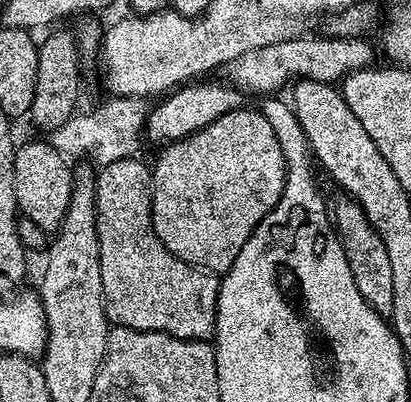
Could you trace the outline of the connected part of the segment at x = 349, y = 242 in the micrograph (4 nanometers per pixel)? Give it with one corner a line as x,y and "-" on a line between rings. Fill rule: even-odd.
338,195
338,198
332,201
332,224
344,247
346,262
356,283
356,291
364,295
364,303
368,303
368,307
389,319
392,315
393,298
392,266
388,251
384,247
384,239
376,235
376,227
368,223
368,215
364,215
362,208
349,195

